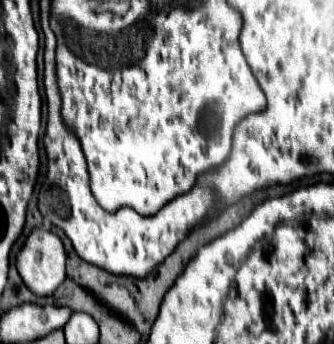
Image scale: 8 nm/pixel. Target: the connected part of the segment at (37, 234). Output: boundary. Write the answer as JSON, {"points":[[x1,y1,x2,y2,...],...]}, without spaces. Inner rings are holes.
{"points":[[32,229,16,255,16,269,34,295,52,295,66,279,66,253,60,237,50,229]]}

